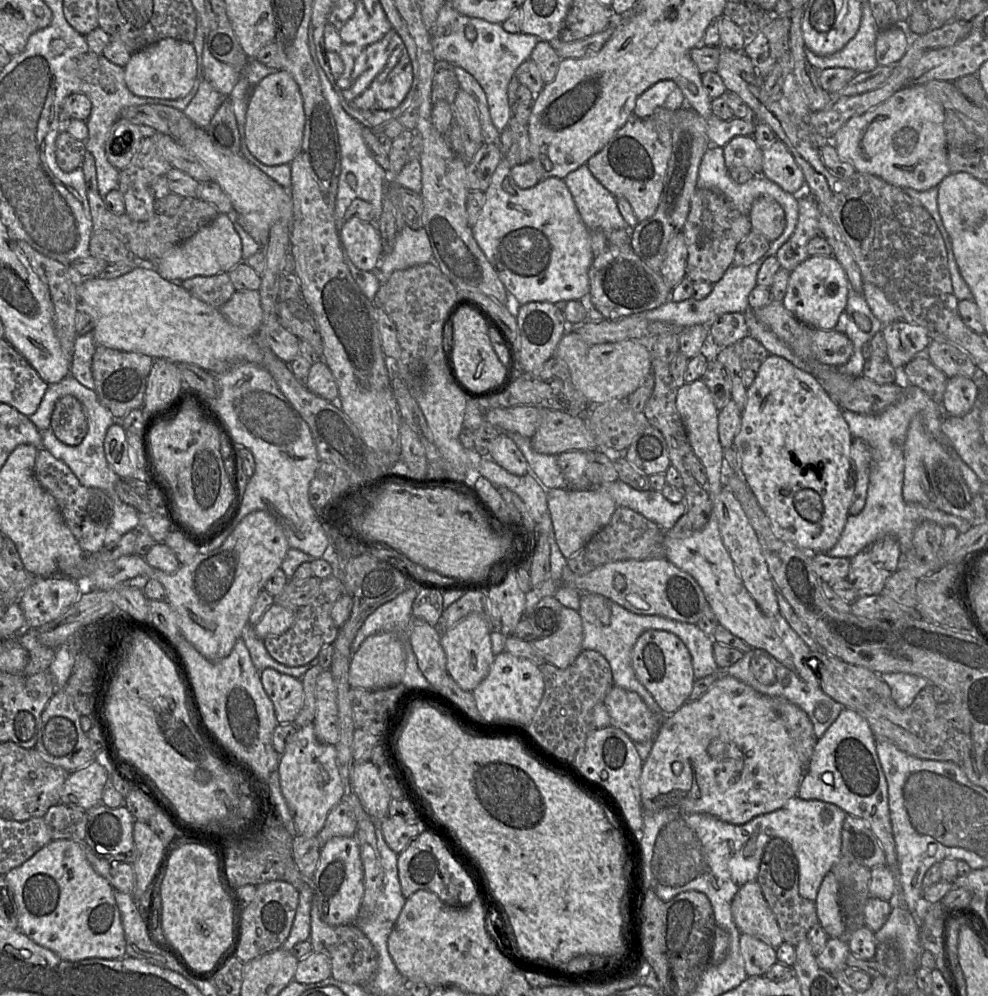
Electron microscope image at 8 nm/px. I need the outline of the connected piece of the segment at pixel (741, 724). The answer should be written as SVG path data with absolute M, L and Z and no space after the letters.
M724 671L701 697L687 702L674 713L665 715L654 738L651 751L642 764L639 788L643 808L643 819L645 813L655 813L666 807L677 807L688 813L705 813L724 822L741 825L757 816L780 809L789 799L795 797L803 778L804 770L788 731L779 715L771 707L768 697L771 696L763 695L750 685L728 675L726 671Z

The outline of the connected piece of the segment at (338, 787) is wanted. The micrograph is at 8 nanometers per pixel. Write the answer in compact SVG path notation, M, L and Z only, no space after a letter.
M314 723L300 727L280 755L278 773L281 791L293 817L297 834L305 837L317 836L323 828L329 812L345 794L345 785L336 764L335 745L318 739Z

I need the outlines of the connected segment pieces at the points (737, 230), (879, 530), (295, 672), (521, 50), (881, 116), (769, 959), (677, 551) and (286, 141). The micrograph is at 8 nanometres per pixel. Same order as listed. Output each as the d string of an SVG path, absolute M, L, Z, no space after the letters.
M696 188L682 229L688 250L686 277L693 282L718 282L733 265L737 245L752 230L749 215L739 212L724 194L713 189Z
M906 381L901 400L880 414L868 415L843 410L843 417L853 437L865 440L871 449L870 481L863 510L857 515L848 516L838 542L826 552L828 556L851 559L870 543L885 535L896 537L901 553L907 553L911 548L916 527L926 520L933 521L943 528L954 526L960 533L966 532L971 527L971 523L960 517L937 509L928 509L917 502L906 501L902 495L905 468L904 444L908 427L913 416L932 403L936 402L922 389Z
M252 625L244 626L240 638L244 641L251 660L259 672L266 668L272 668L282 674L301 679L311 667L318 665L317 657L308 664L299 667L289 667L277 662L266 650L263 640L256 636Z
M448 2L441 7L430 35L435 60L459 66L478 81L486 94L493 124L500 132L504 130L512 116L507 96L509 82L517 68L531 58L540 39L525 33L508 33L501 24L464 15Z
M924 85L905 86L878 106L849 119L831 138L831 142L839 157L852 164L858 173L875 175L901 188L909 187L917 191L925 191L938 187L940 182L951 173L948 165L944 120L943 106L928 95Z
M748 934L740 935L740 951L748 976L763 976L777 963L776 948Z
M713 512L702 529L692 531L685 538L670 538L666 535L665 549L665 559L688 573L701 587L719 625L741 638L750 647L767 651L785 667L794 671L791 653L777 634L777 622L761 611L745 588L723 544L716 515Z
M276 70L251 91L245 122L249 151L263 164L290 164L298 154L304 132L305 115L299 86L290 73Z

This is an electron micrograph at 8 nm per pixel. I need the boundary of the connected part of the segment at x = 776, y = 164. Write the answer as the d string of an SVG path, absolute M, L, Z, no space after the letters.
M776 141L763 151L763 165L759 173L778 184L783 190L800 198L799 191L805 185L805 177L787 146Z

